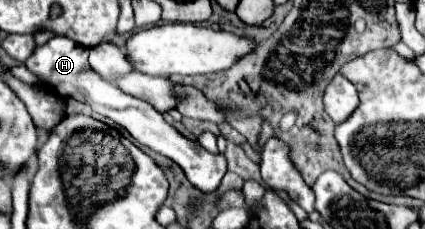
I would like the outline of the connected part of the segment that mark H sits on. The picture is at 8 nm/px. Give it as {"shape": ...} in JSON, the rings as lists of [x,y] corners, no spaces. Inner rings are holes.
{"shape":[[[52,37],[46,45],[38,45],[34,55],[28,57],[28,61],[24,65],[32,73],[36,73],[36,77],[40,77],[60,97],[72,97],[80,103],[90,105],[92,111],[96,111],[96,113],[112,119],[120,127],[124,127],[138,143],[150,147],[152,151],[166,155],[168,159],[178,163],[184,169],[190,183],[194,183],[200,191],[204,191],[204,193],[216,191],[216,187],[228,167],[224,153],[216,153],[216,155],[208,153],[198,141],[188,139],[186,135],[176,131],[172,125],[168,125],[166,119],[156,109],[152,109],[152,105],[148,105],[146,101],[140,101],[128,93],[122,93],[120,89],[116,89],[116,85],[102,79],[88,65],[88,49],[86,47],[70,41],[68,37]]]}

